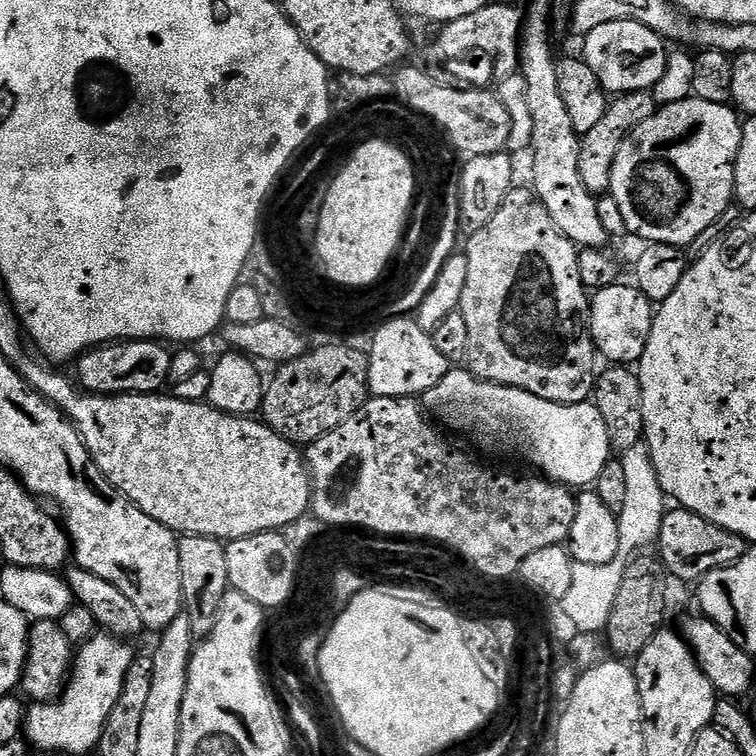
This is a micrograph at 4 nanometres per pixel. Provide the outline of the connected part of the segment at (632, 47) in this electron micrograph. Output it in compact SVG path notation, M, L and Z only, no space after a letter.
M633 20L606 22L583 37L582 59L598 74L598 82L609 94L642 92L655 84L668 68L668 48L663 36Z

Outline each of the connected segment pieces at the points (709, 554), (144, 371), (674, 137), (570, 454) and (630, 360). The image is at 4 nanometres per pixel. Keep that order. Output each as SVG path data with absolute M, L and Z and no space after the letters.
M676 506L673 509L673 512L671 509L664 513L658 541L658 559L669 577L677 576L680 580L699 582L710 570L738 562L738 558L742 558L748 551L749 541L738 534L722 530L722 526L714 526L714 522L685 508Z
M126 340L102 344L99 348L89 348L83 356L75 361L74 367L76 367L77 376L75 376L75 379L85 393L98 396L134 396L159 393L163 389L160 387L169 383L168 375L172 365L172 352L164 348L167 347L155 340Z
M695 98L688 100L676 100L673 104L668 104L664 109L653 111L651 116L636 125L636 129L628 135L622 142L618 154L614 158L614 166L610 174L610 195L625 219L627 231L633 236L641 236L648 244L669 244L675 248L684 248L692 244L728 207L733 207L734 197L734 162L738 158L738 146L742 142L742 120L735 107L718 102L706 102Z
M456 366L444 375L438 386L424 393L422 404L449 433L473 436L480 444L492 439L504 440L506 447L513 448L526 463L536 467L533 469L573 490L595 485L602 466L610 458L606 424L592 402L550 402L521 388L480 380L471 370Z
M621 282L595 289L590 300L590 331L596 351L613 365L632 366L639 362L652 329L653 301L647 300L639 288L628 284Z

